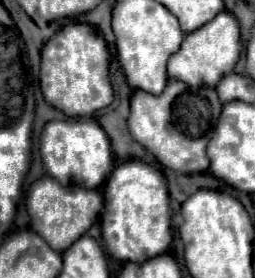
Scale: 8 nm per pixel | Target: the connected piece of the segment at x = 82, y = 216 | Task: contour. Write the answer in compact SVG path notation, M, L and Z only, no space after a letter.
M43 176L31 184L27 194L27 212L31 216L31 230L43 236L55 252L65 252L79 236L83 236L97 220L103 208L103 196L97 190L87 188L65 188L51 176Z

